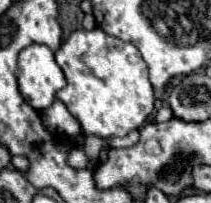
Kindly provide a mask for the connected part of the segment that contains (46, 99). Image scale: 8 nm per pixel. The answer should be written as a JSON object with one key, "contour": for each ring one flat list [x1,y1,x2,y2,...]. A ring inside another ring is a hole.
{"contour":[[29,45,17,57,17,83,23,99,43,111,55,101,55,93,65,87,65,75,47,45]]}

